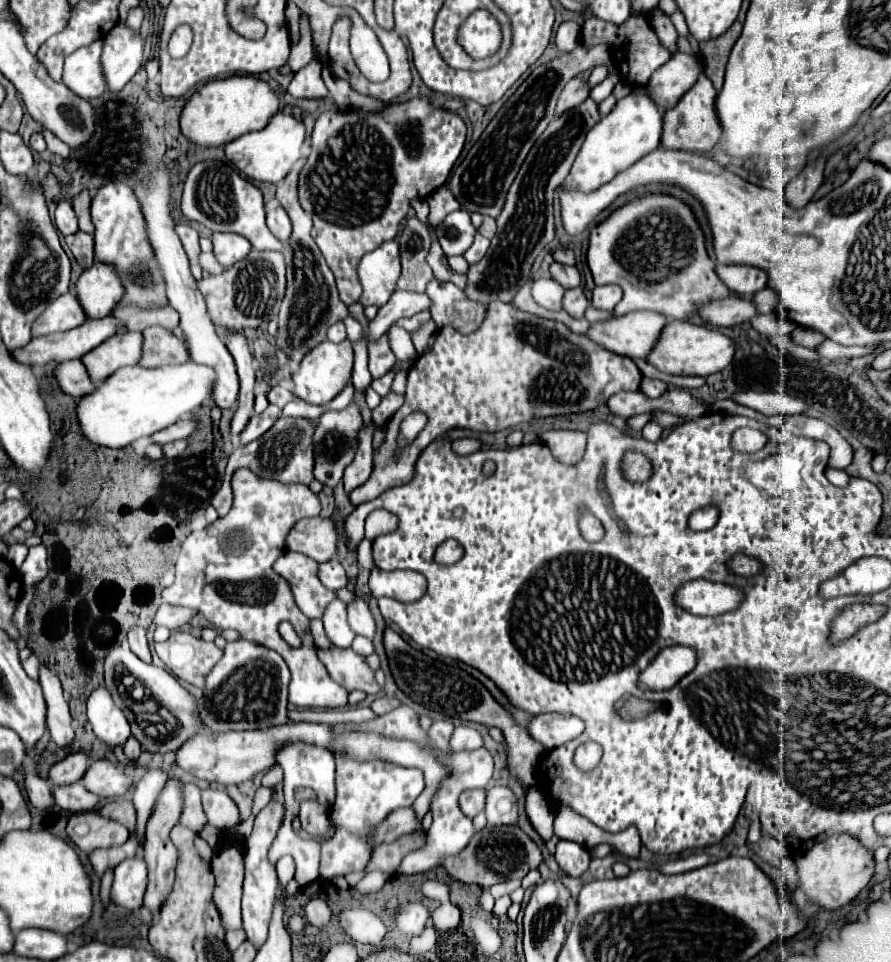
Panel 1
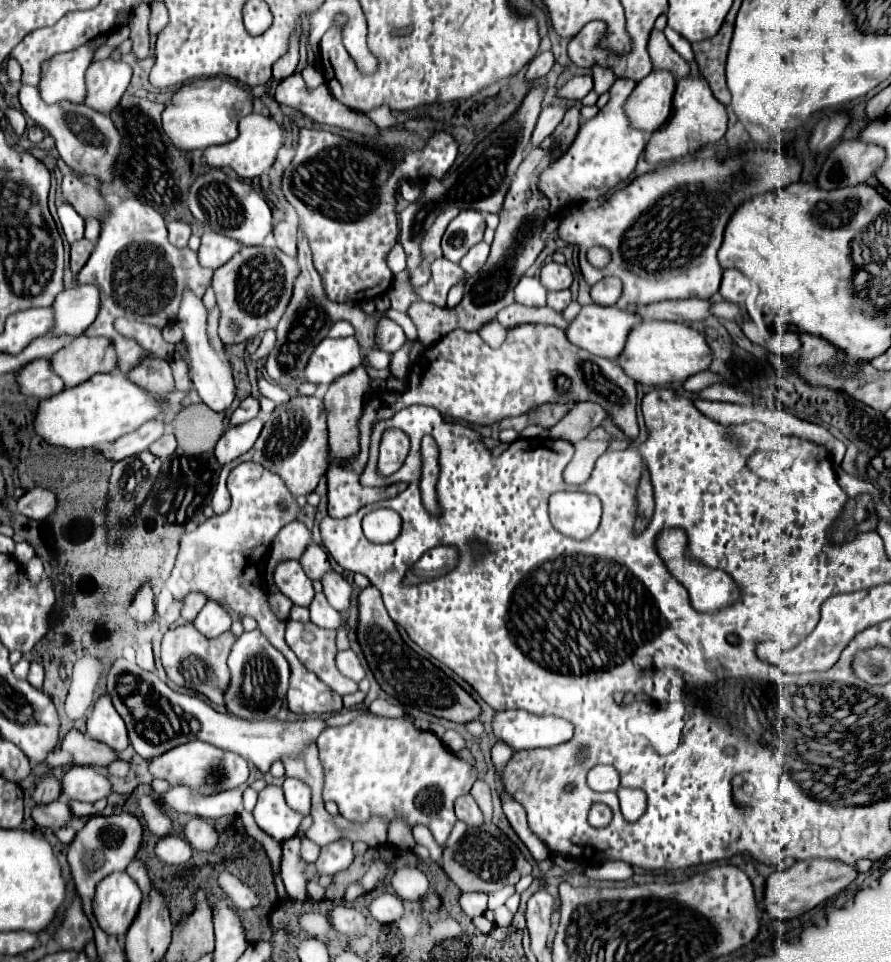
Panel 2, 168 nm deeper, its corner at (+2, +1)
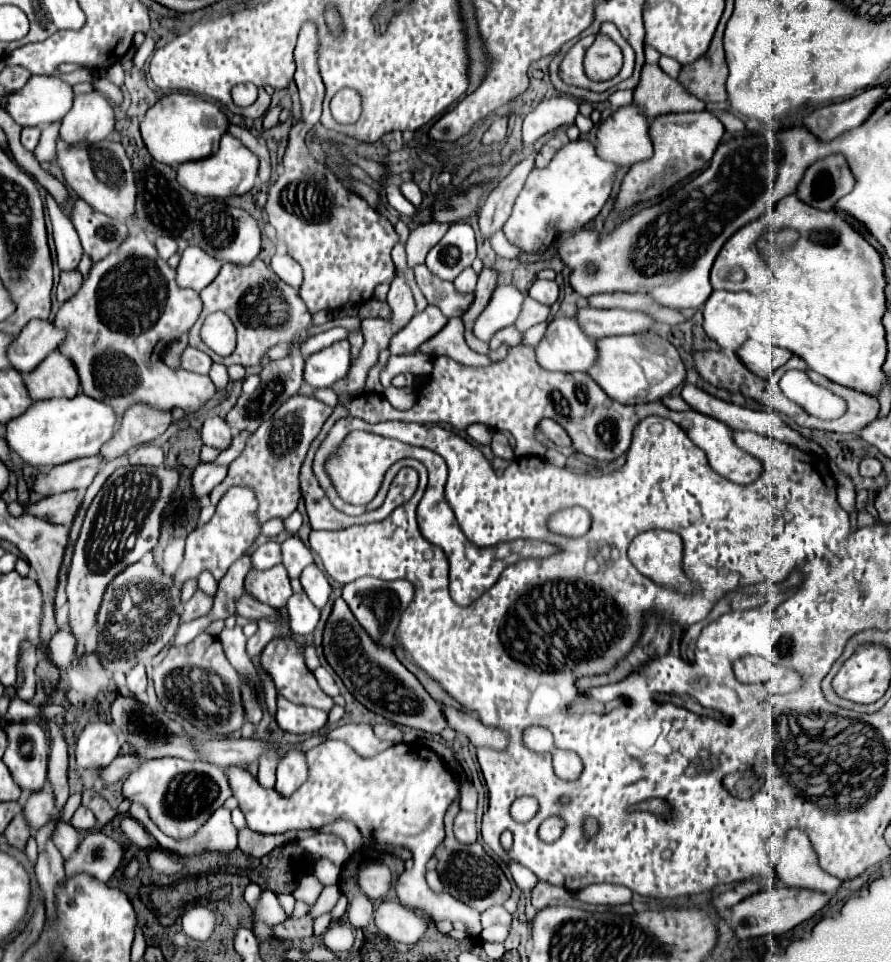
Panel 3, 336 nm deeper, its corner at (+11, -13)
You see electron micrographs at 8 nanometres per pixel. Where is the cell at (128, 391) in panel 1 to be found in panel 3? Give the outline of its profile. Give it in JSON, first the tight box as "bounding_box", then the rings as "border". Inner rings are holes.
{"bounding_box":[5,393,119,467],"border":[[[79,393],[73,399],[47,399],[31,403],[23,415],[7,423],[5,441],[23,463],[31,467],[53,467],[77,457],[99,455],[99,447],[111,439],[117,425],[119,419],[115,419],[115,413],[107,403]]]}

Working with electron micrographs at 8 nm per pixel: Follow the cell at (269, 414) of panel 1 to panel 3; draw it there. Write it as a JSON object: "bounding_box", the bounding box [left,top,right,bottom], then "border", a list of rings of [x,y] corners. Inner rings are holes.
{"bounding_box":[191,463,227,499],"border":[[[213,463],[197,465],[197,469],[193,471],[193,479],[191,479],[193,499],[201,499],[201,497],[209,495],[209,491],[213,487],[217,487],[225,479],[225,475],[227,475],[225,467],[217,467]]]}

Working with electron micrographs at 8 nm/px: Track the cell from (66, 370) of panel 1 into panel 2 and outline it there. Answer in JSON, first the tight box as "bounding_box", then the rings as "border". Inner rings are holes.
{"bounding_box":[18,359,64,399],"border":[[[50,359],[32,361],[32,365],[26,365],[24,369],[20,369],[18,385],[20,385],[22,393],[34,395],[40,399],[48,399],[48,397],[64,391],[64,381],[52,369]]]}

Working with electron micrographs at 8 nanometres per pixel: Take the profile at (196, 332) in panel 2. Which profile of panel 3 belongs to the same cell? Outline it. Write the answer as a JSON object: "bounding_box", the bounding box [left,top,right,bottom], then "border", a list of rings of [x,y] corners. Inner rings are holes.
{"bounding_box":[201,417,233,451],"border":[[[207,417],[201,429],[201,439],[207,447],[215,447],[219,451],[229,449],[233,441],[233,431],[227,427],[227,423],[221,417]]]}

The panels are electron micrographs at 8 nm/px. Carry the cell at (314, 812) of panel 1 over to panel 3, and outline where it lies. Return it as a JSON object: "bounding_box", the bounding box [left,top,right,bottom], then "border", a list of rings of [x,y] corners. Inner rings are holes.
{"bounding_box":[275,749,309,795],"border":[[[299,749],[287,751],[277,767],[277,783],[275,783],[277,791],[281,795],[291,795],[307,779],[307,771],[309,765],[305,753]]]}

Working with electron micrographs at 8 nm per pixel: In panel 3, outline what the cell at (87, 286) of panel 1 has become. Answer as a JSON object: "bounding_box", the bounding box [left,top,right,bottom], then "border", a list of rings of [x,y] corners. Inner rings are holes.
{"bounding_box":[7,319,63,375],"border":[[[33,319],[23,327],[23,331],[11,341],[7,349],[7,359],[11,367],[21,371],[23,375],[33,371],[55,347],[61,343],[63,331],[55,329],[53,323]]]}

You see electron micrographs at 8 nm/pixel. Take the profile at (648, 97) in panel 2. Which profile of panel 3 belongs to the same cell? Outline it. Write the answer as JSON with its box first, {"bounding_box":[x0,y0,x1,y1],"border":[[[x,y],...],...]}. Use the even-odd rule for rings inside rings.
{"bounding_box":[595,105,653,167],"border":[[[637,105],[621,107],[619,111],[615,111],[611,117],[607,117],[599,125],[597,139],[595,139],[595,151],[601,159],[615,163],[617,167],[631,167],[653,155],[653,147],[651,147],[651,139],[647,131],[649,131],[649,121]]]}

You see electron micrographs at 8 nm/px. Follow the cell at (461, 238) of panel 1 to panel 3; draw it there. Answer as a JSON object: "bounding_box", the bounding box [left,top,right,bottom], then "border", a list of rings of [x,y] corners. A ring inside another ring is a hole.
{"bounding_box":[427,223,477,281],"border":[[[451,223],[445,237],[427,253],[427,267],[443,281],[453,281],[477,255],[475,231],[467,223]]]}

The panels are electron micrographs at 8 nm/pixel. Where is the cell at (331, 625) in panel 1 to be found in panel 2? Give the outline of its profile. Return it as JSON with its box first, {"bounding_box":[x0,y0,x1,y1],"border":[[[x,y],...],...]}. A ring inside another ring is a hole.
{"bounding_box":[310,593,342,629],"border":[[[316,593],[310,609],[310,619],[314,625],[322,627],[322,629],[340,629],[342,627],[342,615],[332,609],[332,605],[328,605],[328,599],[324,597],[324,593]]]}

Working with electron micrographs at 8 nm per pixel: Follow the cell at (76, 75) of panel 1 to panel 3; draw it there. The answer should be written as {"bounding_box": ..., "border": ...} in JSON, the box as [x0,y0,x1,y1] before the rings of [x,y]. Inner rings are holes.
{"bounding_box":[5,75,71,127],"border":[[[33,75],[25,87],[7,97],[5,111],[21,127],[45,127],[61,121],[71,105],[71,85],[55,77]]]}

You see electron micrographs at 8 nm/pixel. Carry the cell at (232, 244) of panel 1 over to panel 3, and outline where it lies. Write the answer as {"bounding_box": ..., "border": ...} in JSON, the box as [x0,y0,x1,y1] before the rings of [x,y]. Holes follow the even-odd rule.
{"bounding_box":[177,247,223,291],"border":[[[187,247],[177,265],[177,283],[179,287],[201,291],[217,277],[221,265],[223,263],[219,263],[219,259],[211,259],[211,255],[207,255],[203,249]]]}

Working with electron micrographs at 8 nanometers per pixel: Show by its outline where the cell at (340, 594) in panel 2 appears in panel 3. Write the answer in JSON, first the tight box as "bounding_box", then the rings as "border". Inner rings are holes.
{"bounding_box":[301,563,331,609],"border":[[[315,563],[303,569],[303,573],[301,573],[301,585],[303,585],[307,597],[311,599],[311,603],[315,607],[323,609],[323,605],[329,601],[331,585],[329,585],[325,573]]]}

